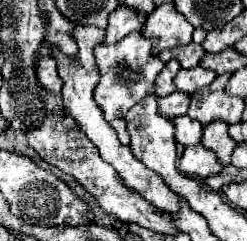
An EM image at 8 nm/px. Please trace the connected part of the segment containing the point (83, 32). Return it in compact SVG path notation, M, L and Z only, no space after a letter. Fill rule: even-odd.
M77 26L73 30L73 38L77 40L77 46L79 46L79 54L73 60L65 60L65 56L53 56L57 60L57 66L59 66L59 72L61 72L61 80L63 80L63 104L65 104L65 110L73 116L73 120L87 134L87 138L99 148L101 158L105 162L109 162L117 170L117 176L123 180L125 186L137 190L153 206L157 206L157 208L161 208L161 210L165 210L169 214L177 212L179 196L175 192L171 192L171 188L165 186L165 182L155 172L149 172L149 168L145 168L145 164L141 164L133 156L133 152L131 152L129 146L123 146L117 140L115 130L111 128L109 122L105 122L101 108L93 100L93 90L95 90L97 82L99 82L99 68L97 68L97 64L93 60L93 48L105 40L105 30Z

